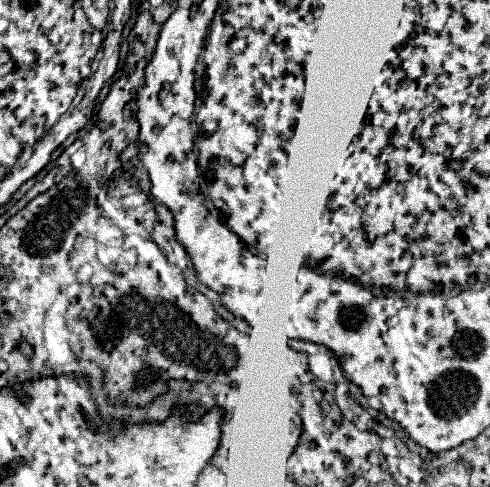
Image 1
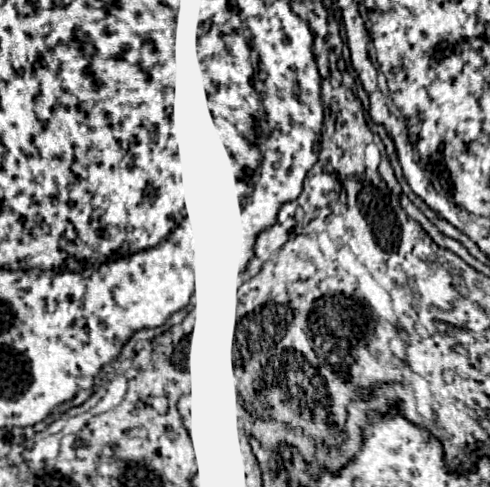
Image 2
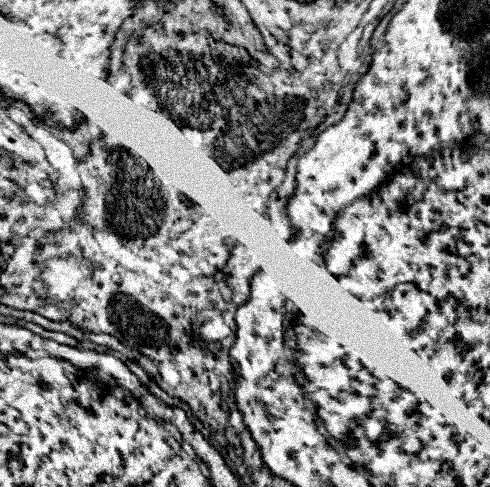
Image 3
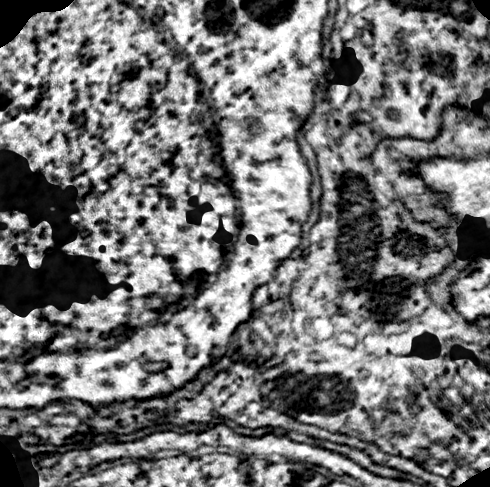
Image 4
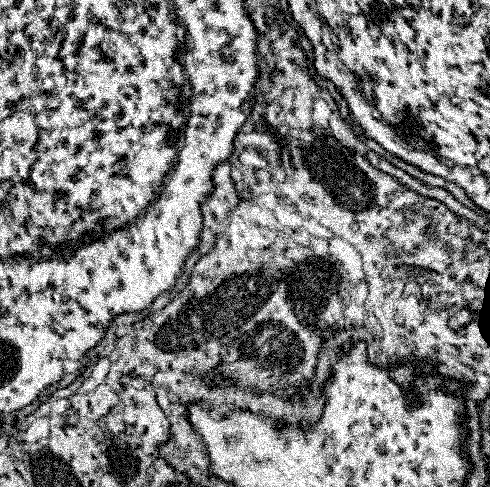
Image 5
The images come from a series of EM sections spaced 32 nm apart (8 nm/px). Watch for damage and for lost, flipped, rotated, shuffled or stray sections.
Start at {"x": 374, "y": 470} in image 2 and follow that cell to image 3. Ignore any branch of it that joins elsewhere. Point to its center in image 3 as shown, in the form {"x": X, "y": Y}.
{"x": 55, "y": 19}

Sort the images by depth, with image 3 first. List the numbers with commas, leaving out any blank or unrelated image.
3, 2, 5, 4, 1

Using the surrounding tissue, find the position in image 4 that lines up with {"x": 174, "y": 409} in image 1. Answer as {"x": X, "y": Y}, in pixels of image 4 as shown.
{"x": 421, "y": 210}

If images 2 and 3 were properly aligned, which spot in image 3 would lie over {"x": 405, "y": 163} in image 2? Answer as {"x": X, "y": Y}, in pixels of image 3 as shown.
{"x": 131, "y": 376}

